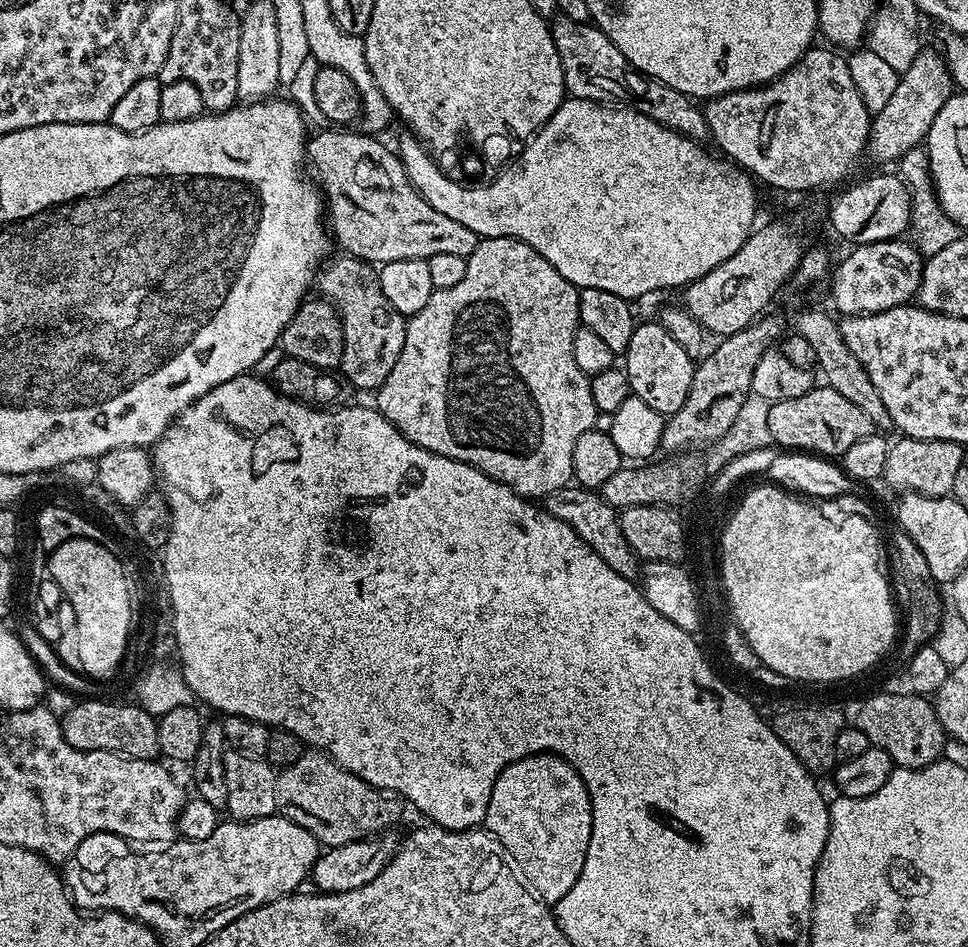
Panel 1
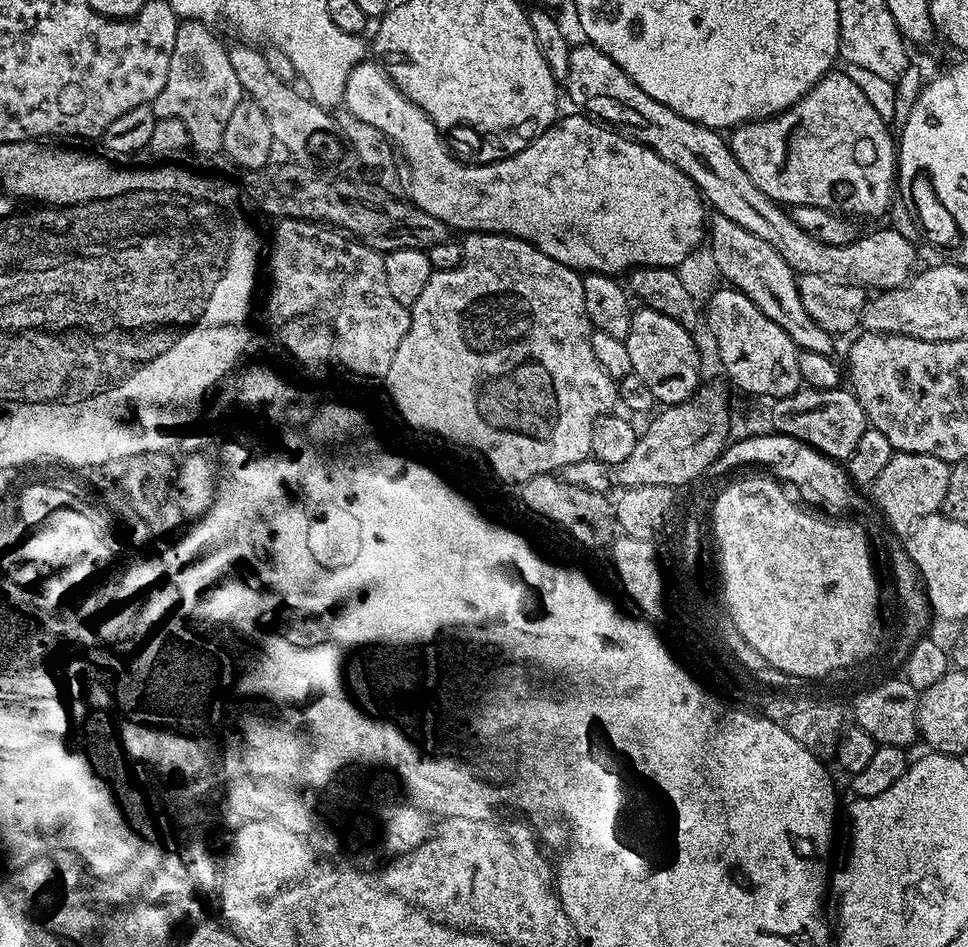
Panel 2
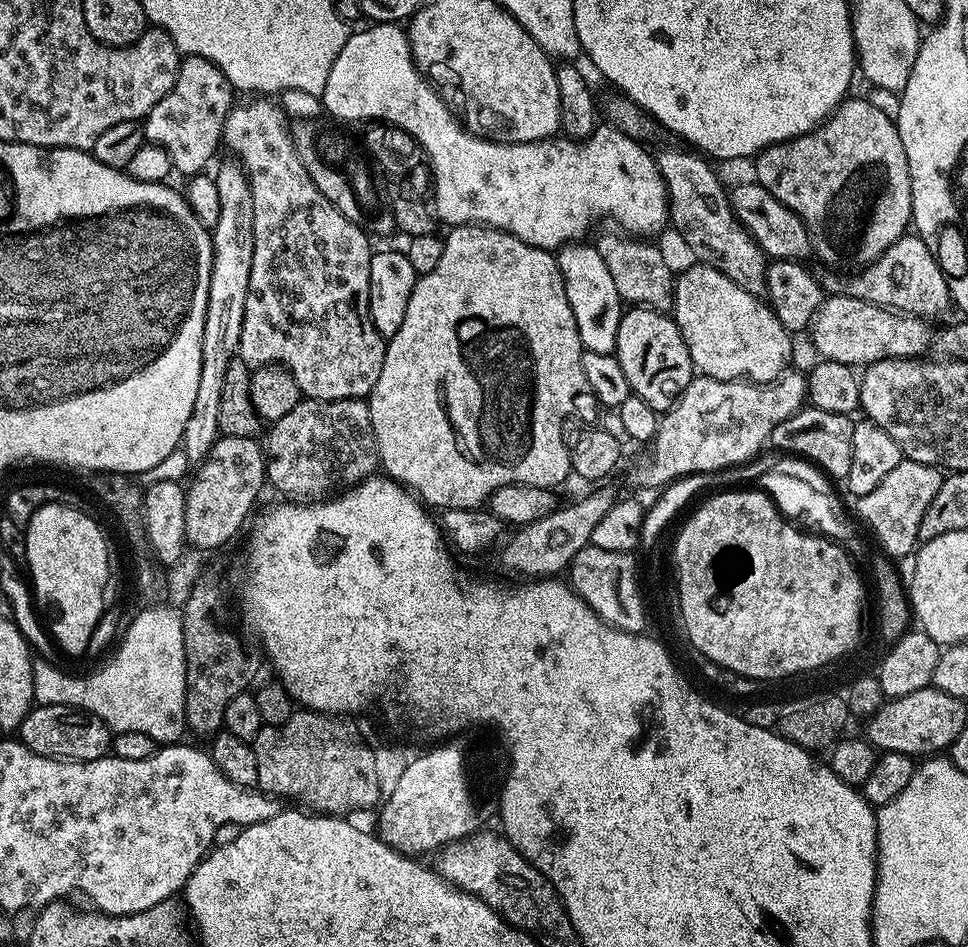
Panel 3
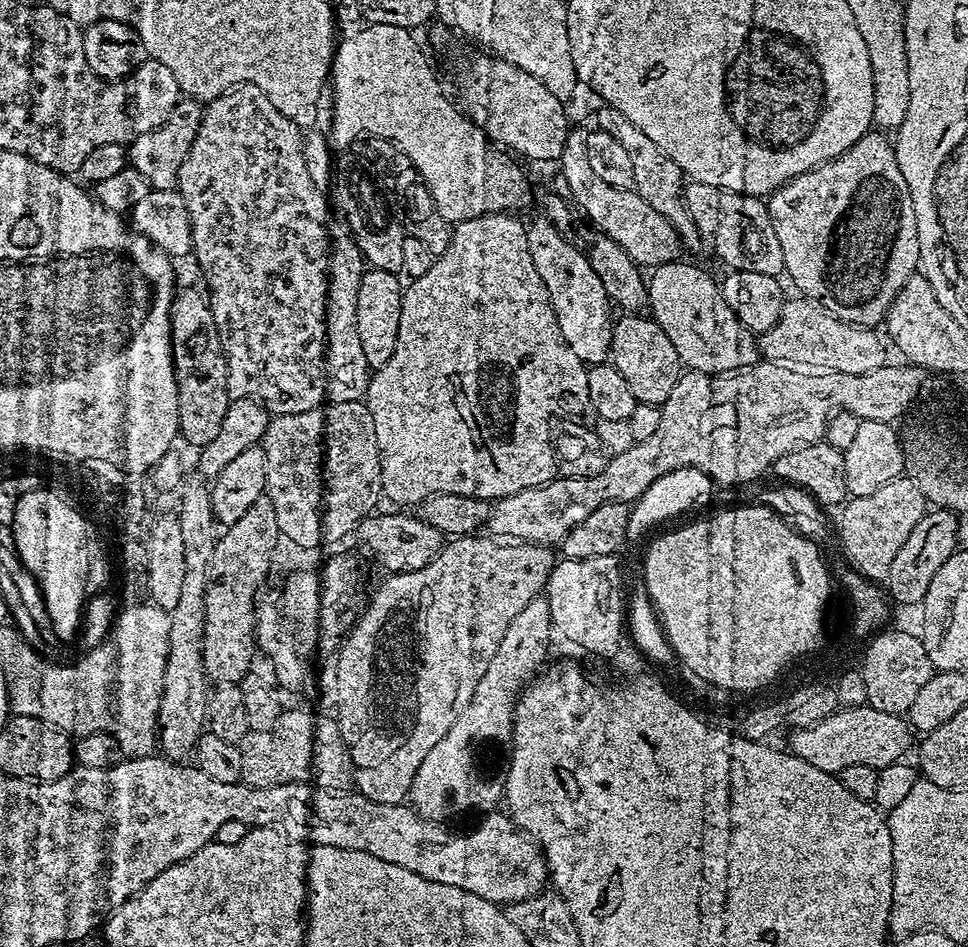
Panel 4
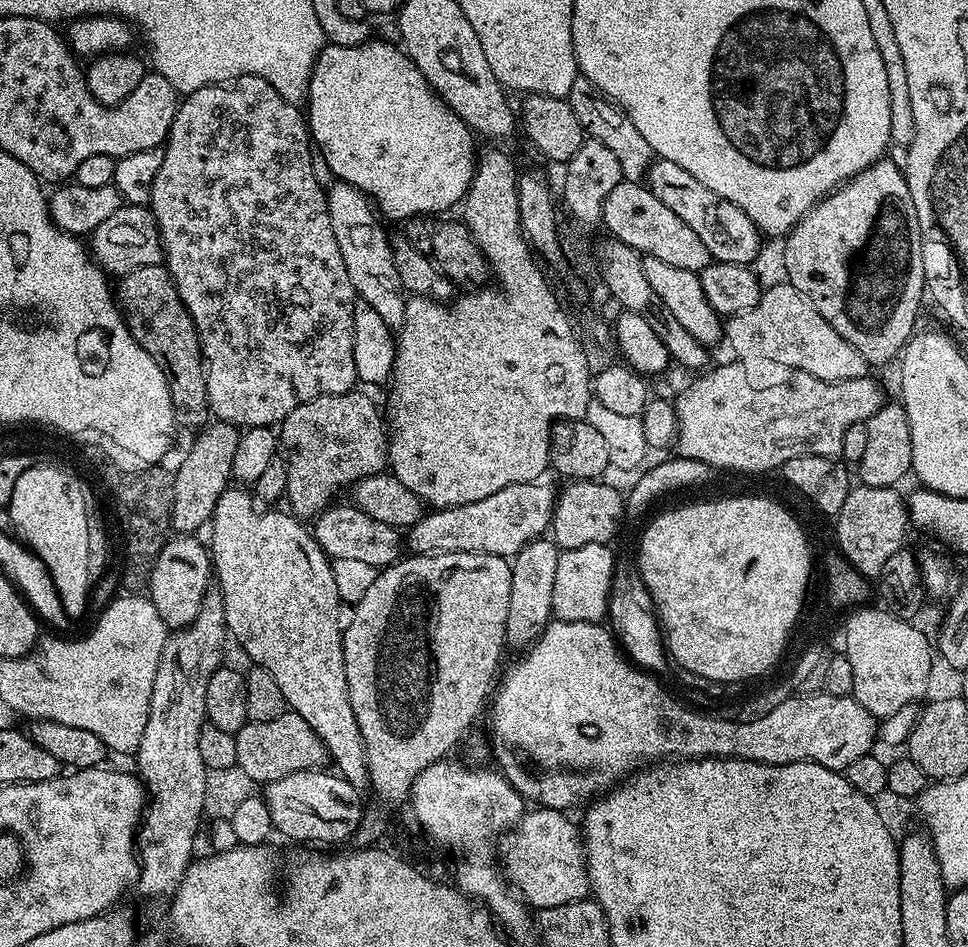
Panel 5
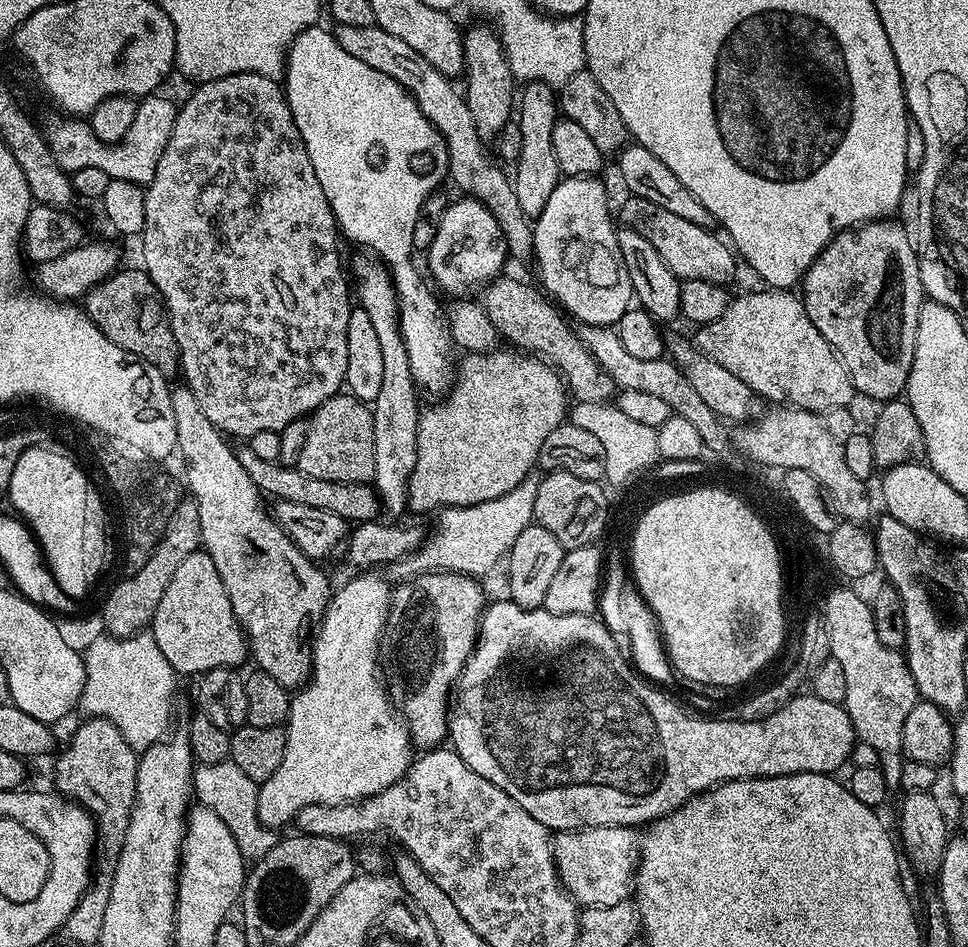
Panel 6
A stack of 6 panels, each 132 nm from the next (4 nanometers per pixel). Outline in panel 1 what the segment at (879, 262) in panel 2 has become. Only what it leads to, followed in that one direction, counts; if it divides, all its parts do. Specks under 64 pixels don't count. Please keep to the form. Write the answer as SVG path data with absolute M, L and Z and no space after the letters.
M557 15L551 21L550 27L554 46L558 50L558 58L562 62L564 87L569 97L578 100L615 102L624 106L632 102L635 96L644 96L648 92L649 106L647 105L646 111L650 119L694 141L704 142L709 139L703 107L692 97L684 96L662 82L653 80L649 83L629 64L622 50L618 50L618 46L614 46L610 38L606 38L603 30L597 28L595 24L574 22L570 18Z

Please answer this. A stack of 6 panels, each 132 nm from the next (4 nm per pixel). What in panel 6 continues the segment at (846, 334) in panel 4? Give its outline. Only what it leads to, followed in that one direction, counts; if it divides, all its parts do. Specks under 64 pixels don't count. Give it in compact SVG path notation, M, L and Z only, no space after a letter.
M763 290L740 296L731 301L727 310L714 322L703 325L694 336L695 343L705 356L709 356L718 366L726 366L730 374L738 374L746 386L757 397L772 400L768 402L787 402L810 412L826 412L834 408L844 408L854 397L852 379L846 366L836 351L818 334L818 326L810 322L804 309L804 301L792 290Z

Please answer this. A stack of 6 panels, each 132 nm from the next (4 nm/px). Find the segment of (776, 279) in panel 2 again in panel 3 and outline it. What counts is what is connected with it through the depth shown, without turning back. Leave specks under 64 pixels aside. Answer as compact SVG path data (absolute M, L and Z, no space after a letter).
M666 148L655 153L656 165L663 176L664 185L667 186L669 203L669 223L674 227L689 244L697 261L716 268L726 278L730 278L736 284L743 284L749 292L760 294L766 288L766 257L764 252L756 245L751 234L747 232L736 219L732 212L726 188L720 185L720 180L712 167L714 167L703 155L686 148L676 150Z

